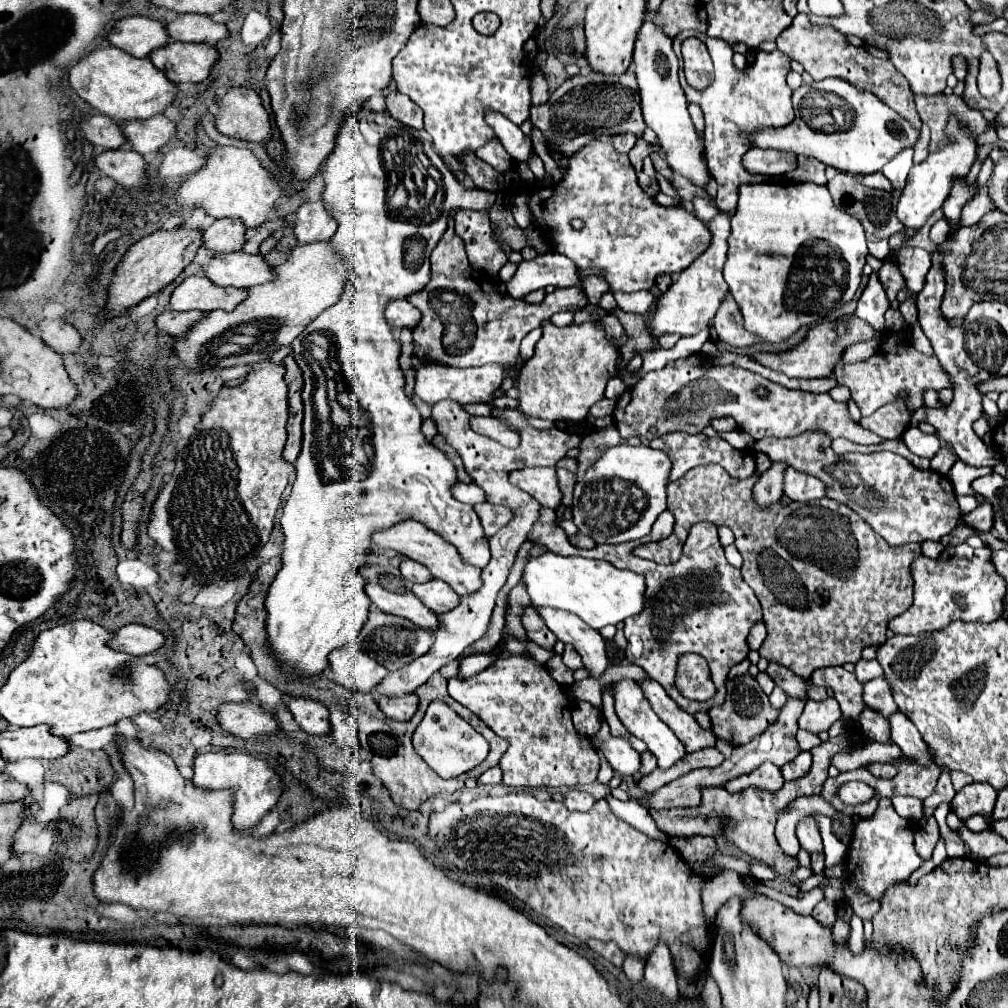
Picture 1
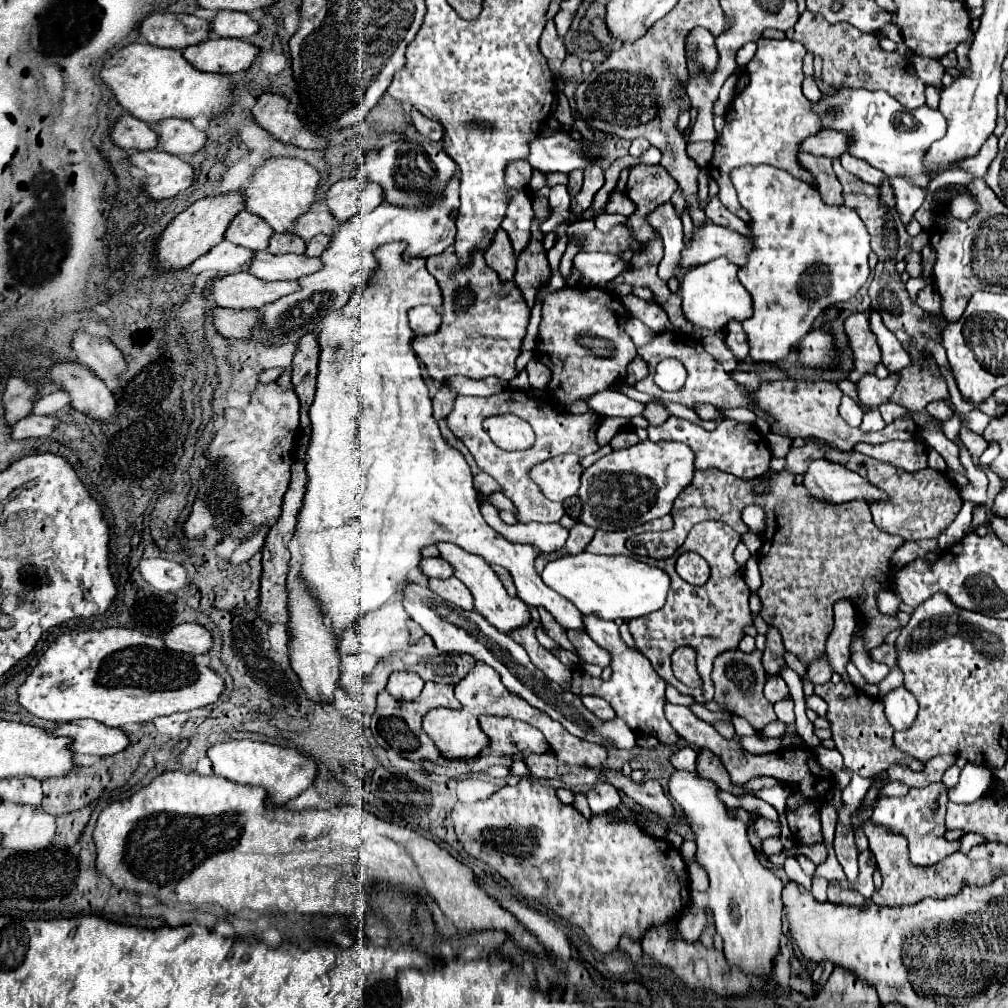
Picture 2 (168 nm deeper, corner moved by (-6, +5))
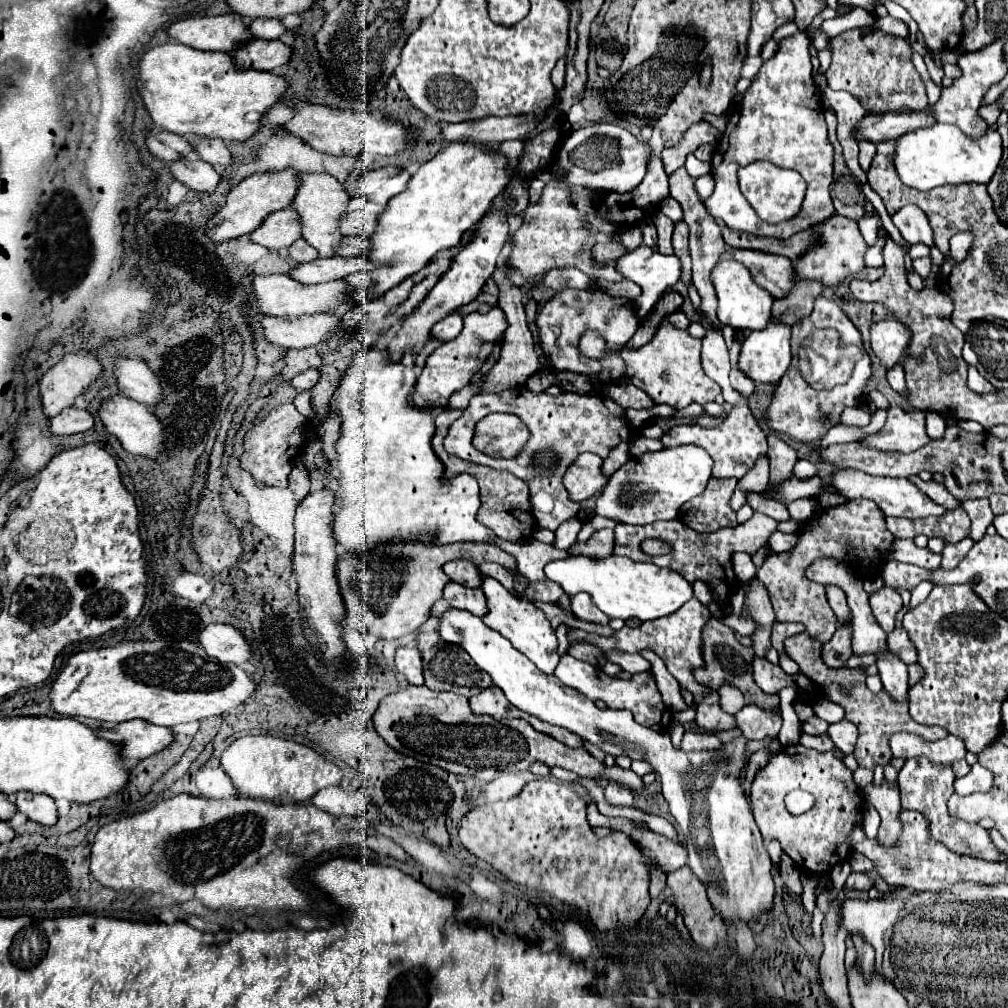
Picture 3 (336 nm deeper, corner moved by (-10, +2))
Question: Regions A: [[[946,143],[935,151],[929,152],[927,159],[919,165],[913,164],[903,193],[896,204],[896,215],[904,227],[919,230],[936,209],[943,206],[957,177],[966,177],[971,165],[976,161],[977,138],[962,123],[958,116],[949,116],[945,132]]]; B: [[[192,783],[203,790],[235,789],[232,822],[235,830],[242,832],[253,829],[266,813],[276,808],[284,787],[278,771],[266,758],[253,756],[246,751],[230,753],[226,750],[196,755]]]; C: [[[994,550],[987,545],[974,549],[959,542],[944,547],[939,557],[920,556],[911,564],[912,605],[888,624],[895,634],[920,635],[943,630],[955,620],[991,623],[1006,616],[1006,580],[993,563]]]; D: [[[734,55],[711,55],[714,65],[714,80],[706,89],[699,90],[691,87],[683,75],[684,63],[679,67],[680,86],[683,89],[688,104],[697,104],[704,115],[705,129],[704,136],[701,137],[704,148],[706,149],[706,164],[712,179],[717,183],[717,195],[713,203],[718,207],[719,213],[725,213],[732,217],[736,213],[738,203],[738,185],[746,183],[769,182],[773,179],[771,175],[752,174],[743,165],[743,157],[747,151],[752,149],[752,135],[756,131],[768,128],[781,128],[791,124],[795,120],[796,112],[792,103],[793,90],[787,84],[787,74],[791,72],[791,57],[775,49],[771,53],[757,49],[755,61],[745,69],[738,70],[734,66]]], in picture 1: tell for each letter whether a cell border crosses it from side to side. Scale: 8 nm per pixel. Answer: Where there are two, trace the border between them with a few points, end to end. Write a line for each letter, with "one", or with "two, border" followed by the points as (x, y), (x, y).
A: one
B: one
C: one
D: one

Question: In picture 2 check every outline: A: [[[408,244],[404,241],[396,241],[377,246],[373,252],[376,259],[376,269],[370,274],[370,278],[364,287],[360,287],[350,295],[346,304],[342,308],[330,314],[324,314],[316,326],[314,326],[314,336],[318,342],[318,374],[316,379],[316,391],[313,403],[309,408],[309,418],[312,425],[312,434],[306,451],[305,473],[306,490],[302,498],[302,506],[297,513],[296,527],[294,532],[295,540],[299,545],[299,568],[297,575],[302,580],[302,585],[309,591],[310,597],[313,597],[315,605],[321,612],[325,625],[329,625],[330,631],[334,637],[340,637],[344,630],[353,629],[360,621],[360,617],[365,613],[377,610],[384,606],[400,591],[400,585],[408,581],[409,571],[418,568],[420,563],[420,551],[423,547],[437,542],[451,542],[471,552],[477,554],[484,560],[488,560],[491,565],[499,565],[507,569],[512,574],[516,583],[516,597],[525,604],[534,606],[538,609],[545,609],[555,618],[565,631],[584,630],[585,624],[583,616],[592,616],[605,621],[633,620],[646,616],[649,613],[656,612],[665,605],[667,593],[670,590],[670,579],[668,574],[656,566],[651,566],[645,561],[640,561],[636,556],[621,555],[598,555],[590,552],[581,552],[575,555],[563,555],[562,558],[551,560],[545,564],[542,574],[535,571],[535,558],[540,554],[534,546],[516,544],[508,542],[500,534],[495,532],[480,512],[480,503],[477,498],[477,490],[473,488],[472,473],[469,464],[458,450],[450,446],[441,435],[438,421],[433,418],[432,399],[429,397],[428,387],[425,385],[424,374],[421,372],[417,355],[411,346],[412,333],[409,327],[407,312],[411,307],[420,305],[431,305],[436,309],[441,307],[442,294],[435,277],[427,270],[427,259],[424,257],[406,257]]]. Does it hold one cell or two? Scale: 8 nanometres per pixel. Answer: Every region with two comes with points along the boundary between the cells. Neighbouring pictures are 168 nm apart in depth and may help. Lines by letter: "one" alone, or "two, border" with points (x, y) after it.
A: two, border (540, 575), (540, 578), (551, 589), (566, 597), (584, 614)

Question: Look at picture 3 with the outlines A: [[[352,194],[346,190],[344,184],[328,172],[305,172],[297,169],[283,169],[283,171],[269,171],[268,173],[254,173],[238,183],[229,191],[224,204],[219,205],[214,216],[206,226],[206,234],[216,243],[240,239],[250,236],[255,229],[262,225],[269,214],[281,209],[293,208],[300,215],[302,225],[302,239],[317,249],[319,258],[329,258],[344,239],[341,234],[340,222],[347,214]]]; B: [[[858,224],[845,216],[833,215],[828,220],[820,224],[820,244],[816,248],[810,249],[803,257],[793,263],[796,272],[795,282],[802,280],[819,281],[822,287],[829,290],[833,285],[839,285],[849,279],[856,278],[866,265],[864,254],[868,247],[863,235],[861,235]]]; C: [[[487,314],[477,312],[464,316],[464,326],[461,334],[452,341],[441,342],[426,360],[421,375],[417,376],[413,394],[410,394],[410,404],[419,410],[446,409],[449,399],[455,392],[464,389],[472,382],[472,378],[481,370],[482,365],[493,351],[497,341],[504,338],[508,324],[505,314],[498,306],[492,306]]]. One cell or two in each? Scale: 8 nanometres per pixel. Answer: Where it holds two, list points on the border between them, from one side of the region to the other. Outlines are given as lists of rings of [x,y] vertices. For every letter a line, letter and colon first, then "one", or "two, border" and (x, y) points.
A: two, border (302, 173), (299, 176), (299, 187), (290, 205), (291, 207)
B: one
C: one

